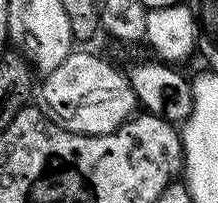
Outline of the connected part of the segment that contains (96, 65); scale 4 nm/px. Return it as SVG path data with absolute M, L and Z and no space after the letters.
M79 49L72 50L71 55L69 57L65 57L65 61L61 61L61 65L57 65L57 69L53 69L53 73L42 76L41 82L43 82L43 84L41 84L40 87L38 84L37 87L38 106L42 107L43 112L49 117L49 121L53 121L61 129L72 131L78 135L108 135L109 133L113 133L121 126L122 123L127 122L132 115L136 114L137 111L137 100L135 98L135 94L133 93L133 89L129 85L126 74L124 74L122 70L118 71L118 69L115 68L109 60L102 59L99 55L90 55L87 51L79 51Z

